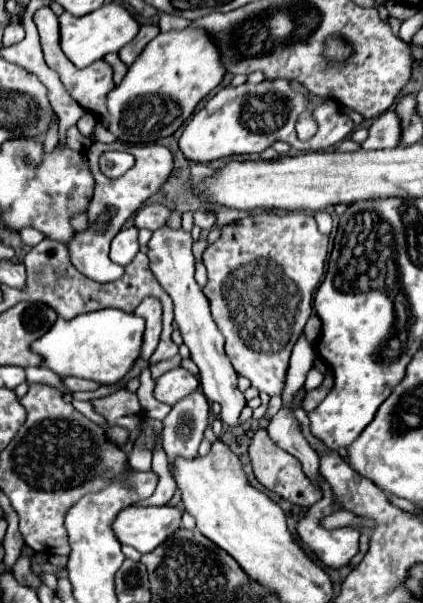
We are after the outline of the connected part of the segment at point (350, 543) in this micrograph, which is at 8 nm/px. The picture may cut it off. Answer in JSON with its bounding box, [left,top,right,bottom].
[298,478,360,568]

